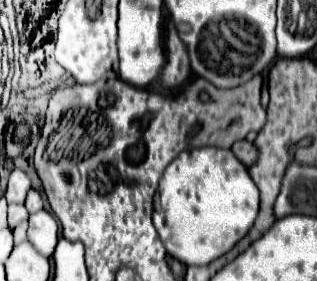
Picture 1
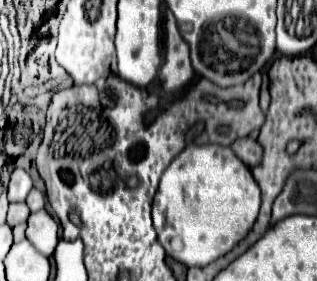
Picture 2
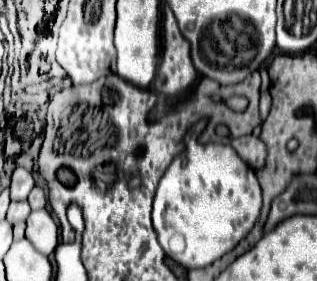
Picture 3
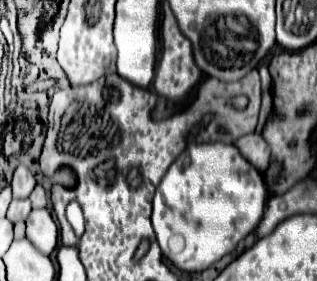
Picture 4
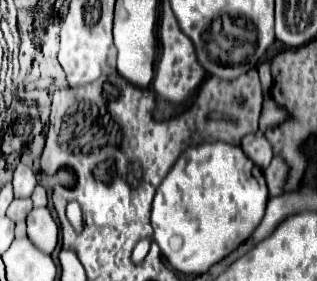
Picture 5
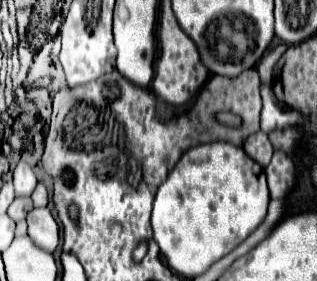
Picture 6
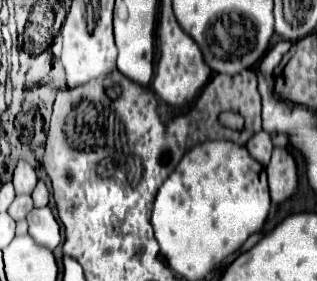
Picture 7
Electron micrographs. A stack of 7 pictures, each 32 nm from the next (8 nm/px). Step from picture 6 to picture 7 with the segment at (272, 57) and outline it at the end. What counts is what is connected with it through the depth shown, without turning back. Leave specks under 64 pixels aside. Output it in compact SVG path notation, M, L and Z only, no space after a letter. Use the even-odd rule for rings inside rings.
M278 40L272 48L270 48L266 54L266 58L260 62L260 68L264 74L272 74L272 70L280 64L282 56L290 50L292 42L290 40Z

